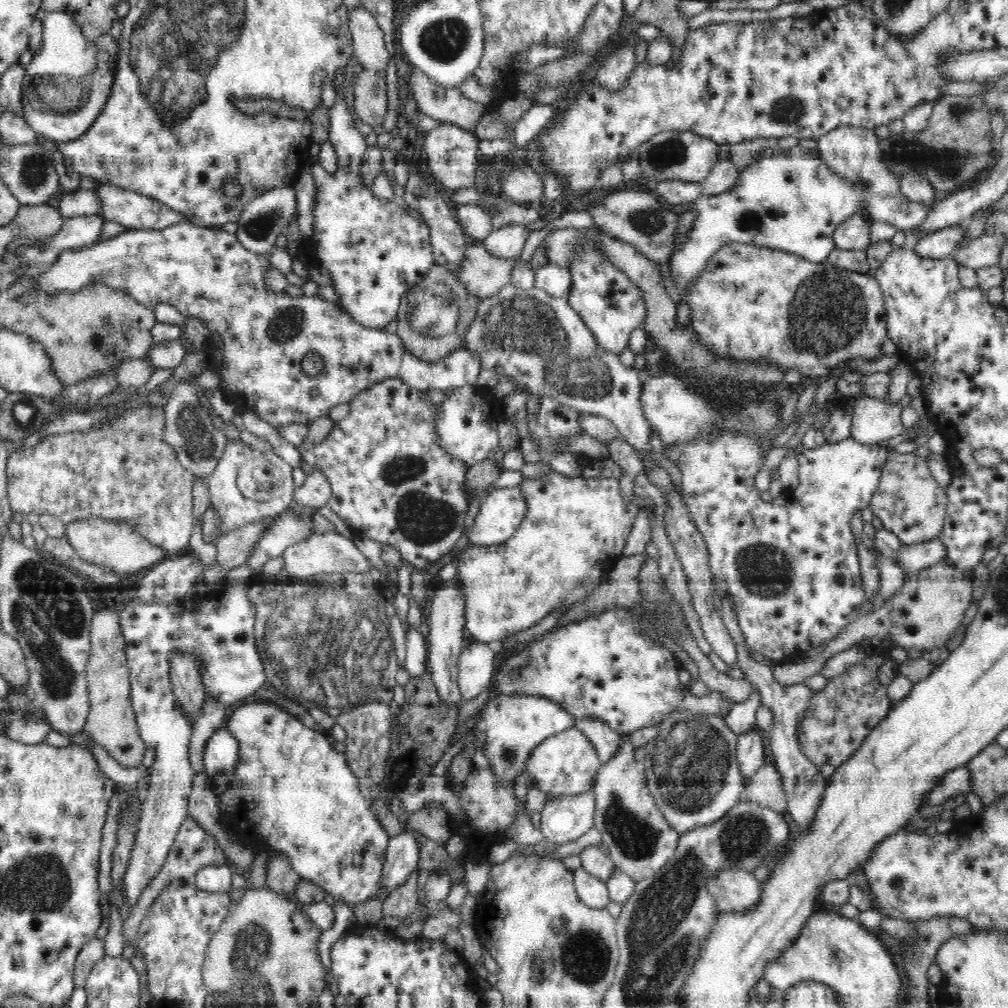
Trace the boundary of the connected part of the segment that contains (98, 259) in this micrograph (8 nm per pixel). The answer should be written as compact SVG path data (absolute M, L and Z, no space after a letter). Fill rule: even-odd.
M187 220L179 223L162 231L125 232L91 248L64 250L53 265L42 268L42 272L34 278L33 288L54 297L58 292L74 294L92 282L101 282L109 288L129 294L140 305L152 310L158 304L166 303L176 307L184 317L197 318L210 330L208 340L214 344L214 352L220 354L218 374L223 396L233 404L236 411L254 412L276 429L292 422L312 424L322 414L327 414L332 406L351 403L363 390L388 378L398 378L420 392L450 392L464 384L476 385L482 368L480 357L472 349L462 346L452 354L440 358L438 362L424 362L404 346L396 333L364 327L337 304L321 296L303 295L292 298L285 292L268 289L264 272L270 270L270 257L247 250L234 234L229 234L222 228L196 226ZM310 352L319 354L324 360L324 368L315 376L304 373L300 367L302 360Z

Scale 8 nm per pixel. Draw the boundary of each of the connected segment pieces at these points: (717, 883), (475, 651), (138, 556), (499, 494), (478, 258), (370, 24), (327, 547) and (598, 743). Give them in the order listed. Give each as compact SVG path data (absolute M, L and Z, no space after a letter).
M726 869L717 872L707 884L708 892L714 897L718 912L743 913L752 908L761 897L761 884L753 873L742 869Z
M477 641L466 644L459 659L457 677L462 700L474 699L492 685L492 676L496 674L496 658L491 644Z
M102 517L80 519L66 525L65 537L82 559L98 566L106 566L118 574L148 569L169 557L162 547L150 543L124 521L110 521Z
M519 486L493 488L480 504L468 530L469 545L492 546L506 542L522 523L526 499Z
M477 242L473 246L467 244L462 266L452 274L457 276L458 281L472 296L488 299L496 297L502 286L510 284L514 264L514 257L502 258L492 255Z
M363 6L350 11L349 29L355 57L363 70L386 73L392 52L385 45L385 34L372 13Z
M338 531L322 534L311 534L308 538L292 544L284 550L284 569L291 578L301 578L311 580L320 573L332 573L336 577L344 572L368 573L373 564L360 552L356 546L354 538L346 538Z
M584 718L584 720L575 722L575 726L576 729L588 737L602 762L611 759L613 754L616 754L622 740L622 735L613 732L606 722L596 718Z

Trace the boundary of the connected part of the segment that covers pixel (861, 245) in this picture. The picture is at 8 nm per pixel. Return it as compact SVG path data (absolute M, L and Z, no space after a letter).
M861 214L845 220L836 228L834 245L842 251L867 250L870 241L871 222Z

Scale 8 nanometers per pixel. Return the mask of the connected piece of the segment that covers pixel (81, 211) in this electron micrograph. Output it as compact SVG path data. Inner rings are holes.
M80 188L59 197L55 204L60 215L64 217L64 221L78 216L98 215L102 208L96 190L81 190Z

